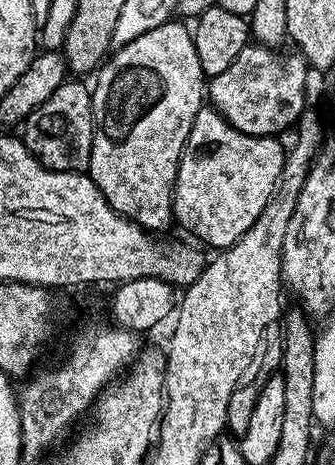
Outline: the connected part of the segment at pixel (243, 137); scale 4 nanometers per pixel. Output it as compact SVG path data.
M201 108L195 115L195 123L179 159L177 187L173 190L173 221L181 224L191 236L198 237L193 239L202 246L210 245L213 251L230 249L245 234L247 227L259 219L263 207L267 207L267 199L271 199L281 182L287 149L277 141L280 140L276 136L247 135L231 127L231 123L227 123L227 119L223 119L223 115L219 115L216 109Z

